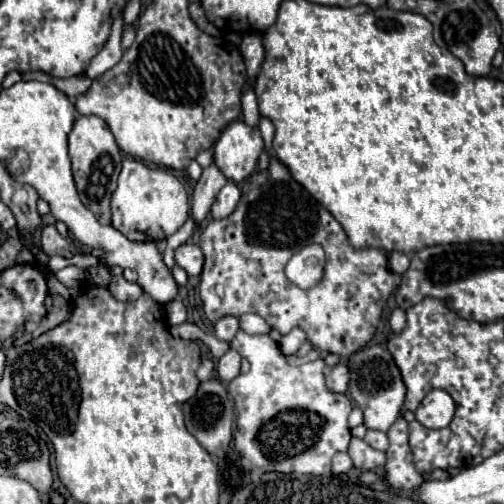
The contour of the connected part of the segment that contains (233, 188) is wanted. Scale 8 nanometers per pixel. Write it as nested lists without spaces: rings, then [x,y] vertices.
[[[234,182],[226,184],[218,192],[218,196],[216,196],[214,204],[212,204],[212,210],[210,210],[212,218],[224,218],[224,216],[228,216],[228,212],[232,212],[232,208],[236,208],[238,200],[240,200],[240,188]]]

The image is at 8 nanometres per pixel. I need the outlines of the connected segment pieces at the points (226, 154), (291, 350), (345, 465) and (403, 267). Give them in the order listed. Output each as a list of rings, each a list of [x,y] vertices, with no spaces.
[[[236,120],[224,128],[220,140],[214,144],[214,162],[234,182],[246,180],[258,164],[264,142],[258,126],[248,126]]]
[[[294,328],[292,332],[288,332],[286,336],[282,336],[282,340],[278,342],[280,344],[280,350],[284,354],[296,354],[296,350],[306,342],[306,336],[304,332],[300,332],[300,328]]]
[[[336,454],[334,460],[332,460],[332,472],[334,474],[342,474],[342,472],[348,472],[352,468],[352,460],[348,454]]]
[[[390,252],[390,268],[396,274],[404,274],[408,270],[408,256],[402,252]]]

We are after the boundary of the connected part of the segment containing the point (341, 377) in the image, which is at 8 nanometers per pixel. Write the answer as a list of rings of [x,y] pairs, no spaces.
[[[340,362],[332,368],[330,376],[326,378],[326,384],[328,384],[328,390],[332,390],[332,392],[346,392],[348,380],[350,380],[350,370],[346,364]]]

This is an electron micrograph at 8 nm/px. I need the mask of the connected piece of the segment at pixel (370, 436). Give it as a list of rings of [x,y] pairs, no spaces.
[[[368,428],[366,436],[364,436],[364,442],[370,444],[372,448],[376,448],[376,450],[382,450],[382,452],[388,448],[388,438],[386,438],[386,434],[380,432],[380,430],[370,430],[370,428]]]

